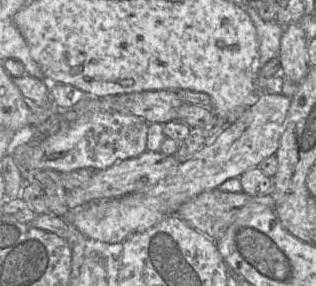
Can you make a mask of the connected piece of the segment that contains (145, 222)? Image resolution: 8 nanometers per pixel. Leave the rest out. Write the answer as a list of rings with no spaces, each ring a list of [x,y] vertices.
[[[260,92],[258,101],[236,121],[224,128],[215,140],[193,154],[177,169],[154,186],[121,197],[92,201],[69,209],[63,218],[89,239],[105,243],[121,243],[130,235],[147,230],[164,218],[175,215],[187,201],[216,189],[228,179],[240,177],[274,155],[287,121],[291,98],[283,94]]]

